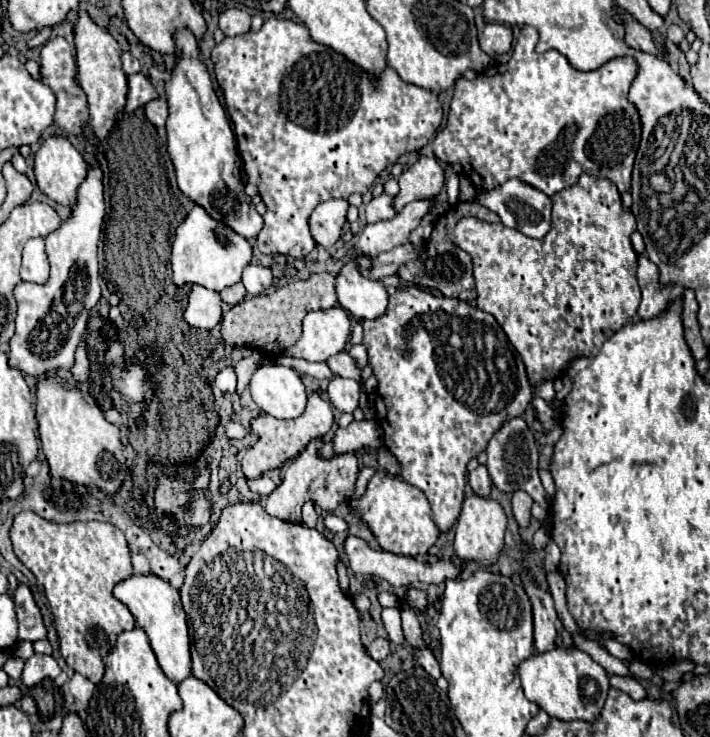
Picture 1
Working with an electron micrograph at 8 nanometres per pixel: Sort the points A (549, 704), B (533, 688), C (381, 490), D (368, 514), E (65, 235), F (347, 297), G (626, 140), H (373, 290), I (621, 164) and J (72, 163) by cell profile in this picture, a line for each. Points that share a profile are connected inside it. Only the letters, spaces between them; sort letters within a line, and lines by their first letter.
A B
C D
E
F H
G I
J

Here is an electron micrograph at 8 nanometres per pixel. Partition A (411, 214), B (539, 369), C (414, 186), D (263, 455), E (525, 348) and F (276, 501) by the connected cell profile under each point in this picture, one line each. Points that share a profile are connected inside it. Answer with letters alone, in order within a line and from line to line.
A
B E
C
D
F

